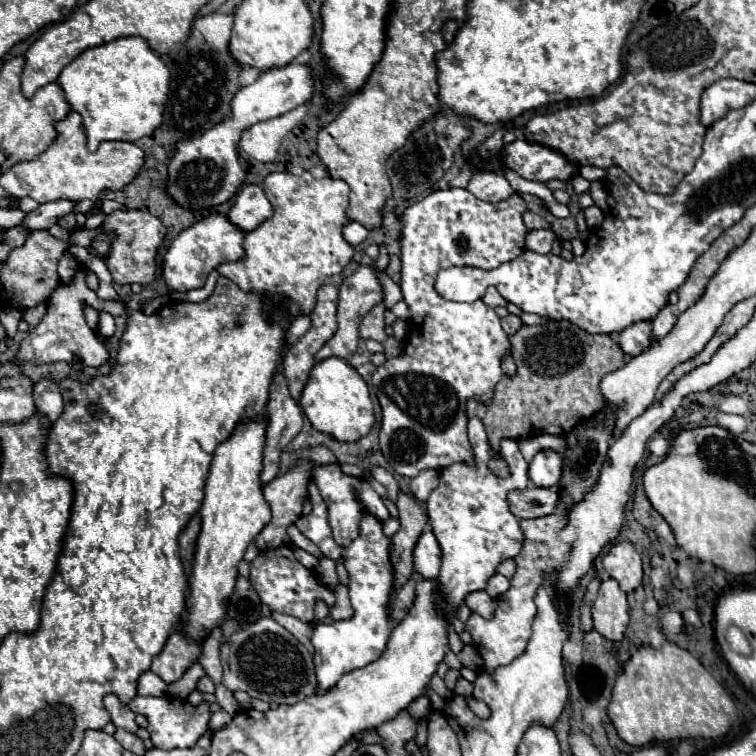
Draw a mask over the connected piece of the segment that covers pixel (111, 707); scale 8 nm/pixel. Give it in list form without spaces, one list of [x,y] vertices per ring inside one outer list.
[[[106,695],[104,697],[104,705],[106,705],[108,713],[112,715],[112,723],[116,727],[122,727],[122,729],[126,729],[130,733],[138,731],[138,725],[134,723],[134,713],[130,711],[128,705],[122,705],[116,695]]]

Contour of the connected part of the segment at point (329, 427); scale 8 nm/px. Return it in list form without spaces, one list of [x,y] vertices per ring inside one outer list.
[[[328,357],[314,365],[298,403],[314,429],[332,435],[336,441],[358,441],[368,435],[374,425],[374,409],[368,385],[360,373],[340,357]]]

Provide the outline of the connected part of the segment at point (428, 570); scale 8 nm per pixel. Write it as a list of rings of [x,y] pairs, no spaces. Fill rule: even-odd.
[[[426,531],[420,535],[416,547],[414,547],[414,569],[416,573],[420,573],[422,579],[434,581],[440,573],[440,545],[434,537],[432,531]]]

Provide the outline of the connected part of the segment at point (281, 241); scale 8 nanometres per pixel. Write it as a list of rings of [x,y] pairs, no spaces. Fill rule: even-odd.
[[[309,171],[300,176],[271,173],[262,187],[270,197],[274,217],[246,235],[246,257],[242,261],[224,263],[216,271],[234,281],[242,291],[286,297],[298,303],[302,315],[308,315],[316,305],[318,287],[326,285],[332,275],[342,273],[352,261],[354,249],[342,237],[342,227],[348,223],[346,207],[350,189],[340,179],[314,179]],[[290,217],[294,219],[292,223]]]

